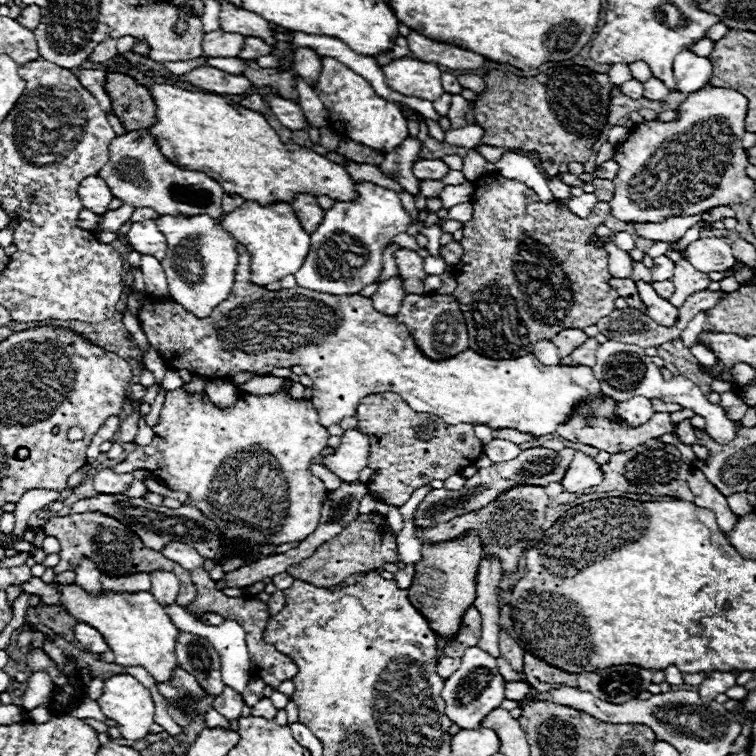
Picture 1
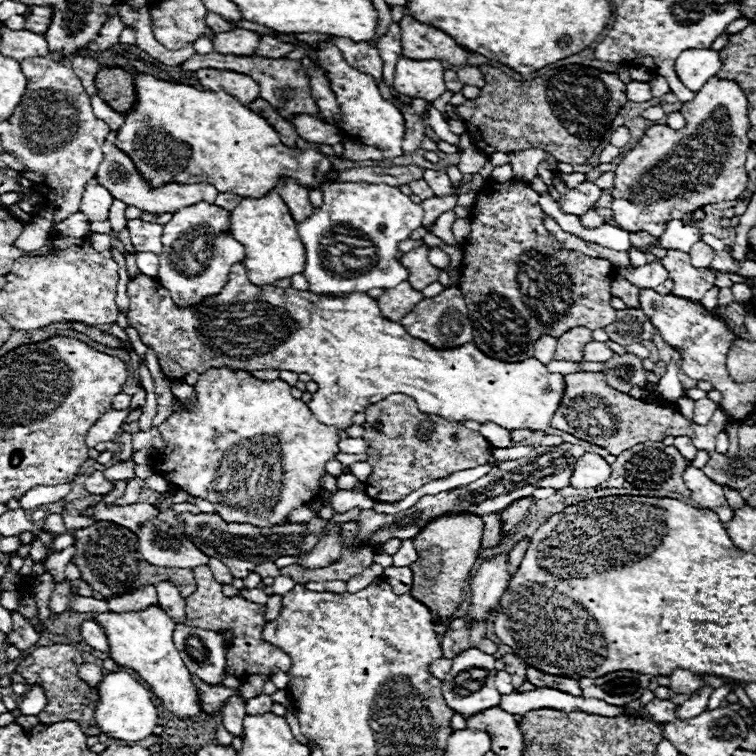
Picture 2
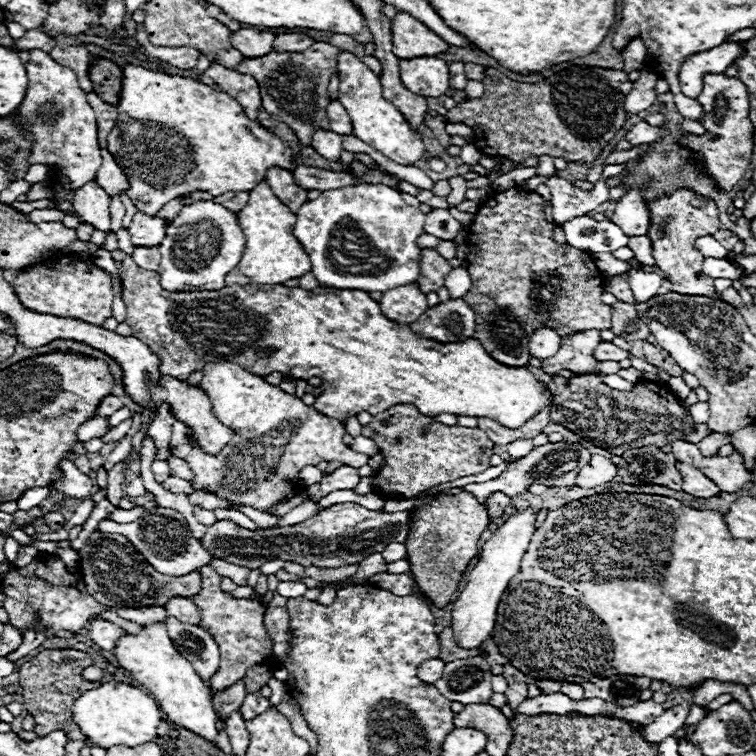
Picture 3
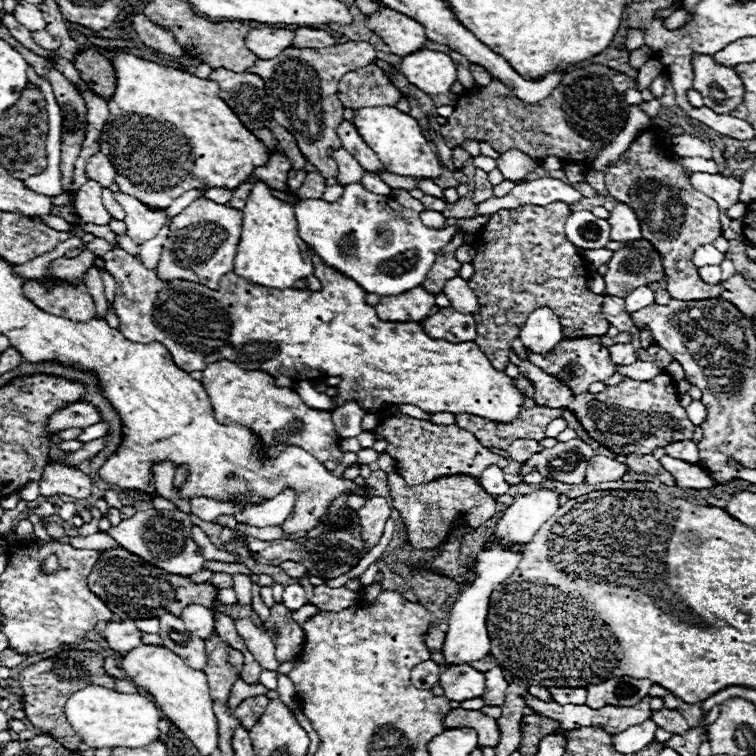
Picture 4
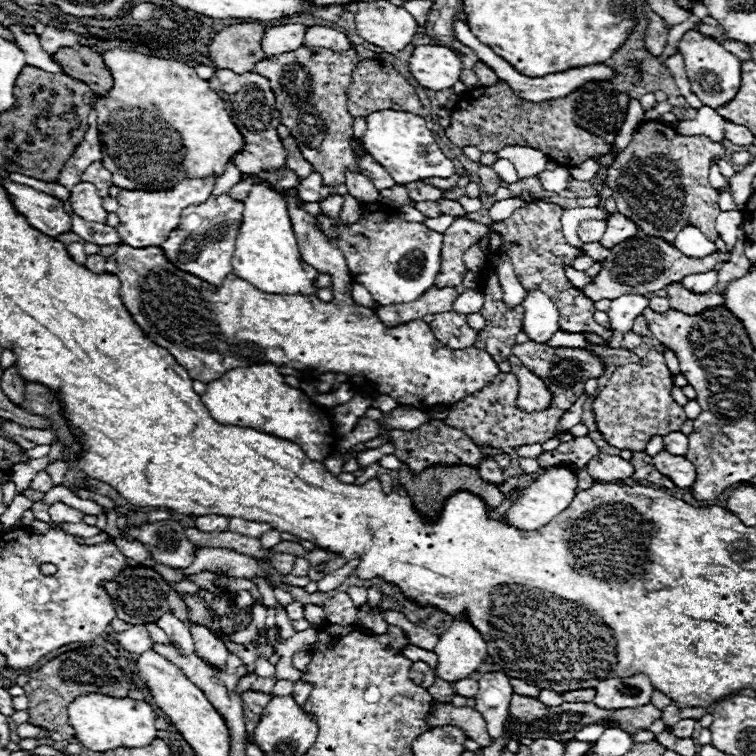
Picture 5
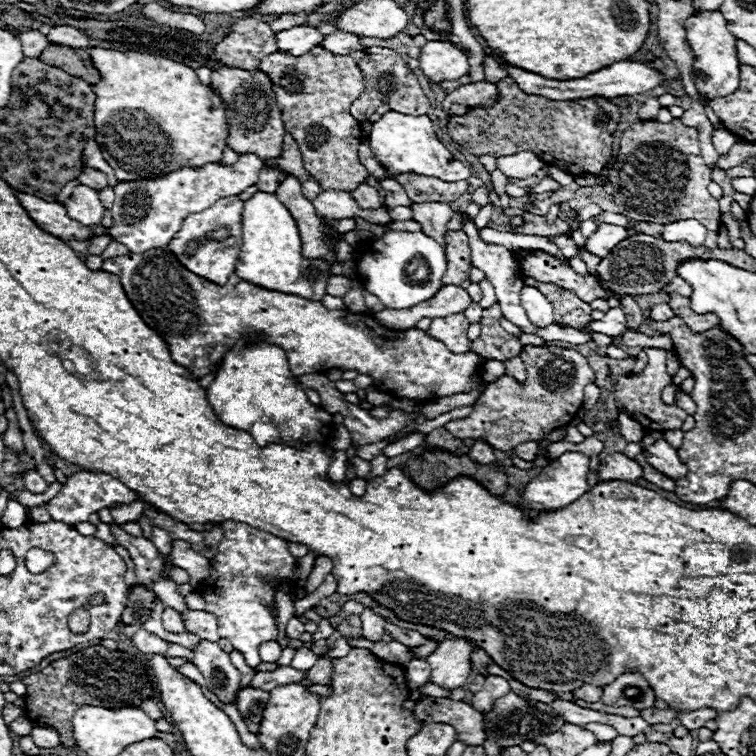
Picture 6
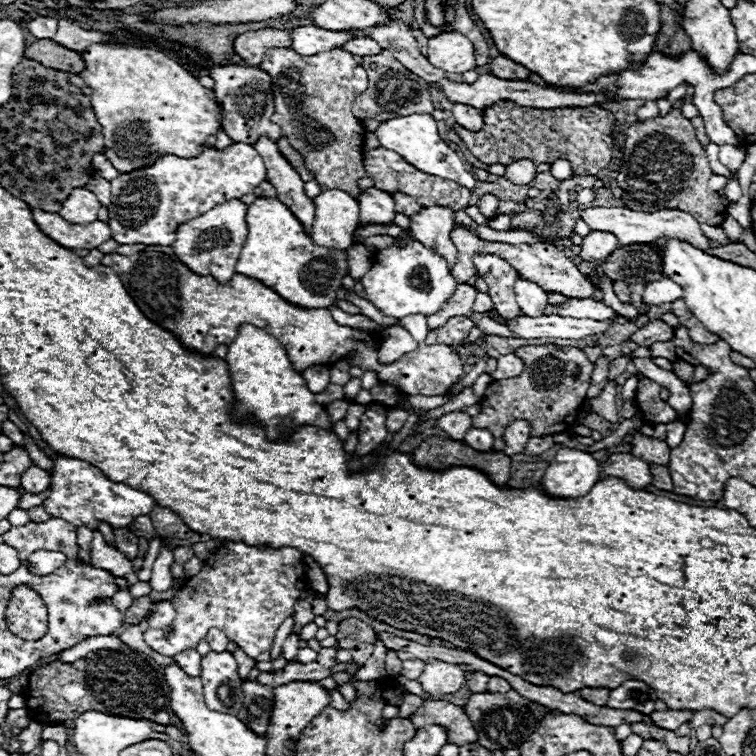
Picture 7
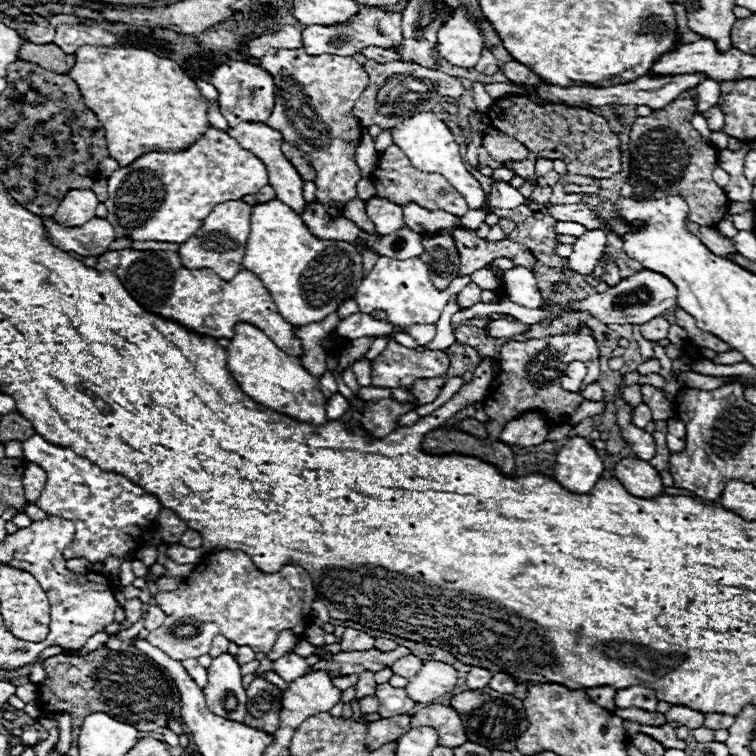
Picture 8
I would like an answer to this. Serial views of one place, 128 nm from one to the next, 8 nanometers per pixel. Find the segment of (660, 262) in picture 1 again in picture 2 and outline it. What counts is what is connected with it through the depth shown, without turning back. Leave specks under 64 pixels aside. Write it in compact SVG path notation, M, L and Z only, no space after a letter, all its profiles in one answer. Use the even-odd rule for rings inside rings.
M660 262L646 264L646 266L634 266L634 268L614 266L614 274L624 276L630 284L636 284L640 290L644 290L644 288L654 290L656 286L664 284L664 280L668 280L668 272Z

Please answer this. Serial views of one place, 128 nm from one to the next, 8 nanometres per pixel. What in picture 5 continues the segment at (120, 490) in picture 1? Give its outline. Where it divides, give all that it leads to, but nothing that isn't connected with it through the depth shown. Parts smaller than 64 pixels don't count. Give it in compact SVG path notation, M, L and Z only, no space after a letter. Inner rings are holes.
M38 472L38 474L34 476L32 484L30 484L30 488L36 490L36 492L48 492L52 486L54 486L54 484L52 484L52 480L50 480L50 476L48 476L46 472Z

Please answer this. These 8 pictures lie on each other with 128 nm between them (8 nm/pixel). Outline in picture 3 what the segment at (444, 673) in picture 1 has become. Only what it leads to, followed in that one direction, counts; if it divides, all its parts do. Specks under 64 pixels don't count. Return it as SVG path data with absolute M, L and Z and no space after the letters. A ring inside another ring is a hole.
M438 658L424 660L424 664L420 664L420 668L418 668L418 678L426 684L434 684L442 676L442 670L444 670L442 660L438 660Z

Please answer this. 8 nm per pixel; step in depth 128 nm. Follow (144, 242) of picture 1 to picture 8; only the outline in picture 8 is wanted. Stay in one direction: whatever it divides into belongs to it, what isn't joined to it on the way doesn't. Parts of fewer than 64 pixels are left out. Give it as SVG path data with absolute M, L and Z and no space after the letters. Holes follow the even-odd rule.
M210 126L186 152L148 152L108 176L106 220L114 226L116 238L180 244L194 236L216 204L256 194L266 184L266 166L226 132Z

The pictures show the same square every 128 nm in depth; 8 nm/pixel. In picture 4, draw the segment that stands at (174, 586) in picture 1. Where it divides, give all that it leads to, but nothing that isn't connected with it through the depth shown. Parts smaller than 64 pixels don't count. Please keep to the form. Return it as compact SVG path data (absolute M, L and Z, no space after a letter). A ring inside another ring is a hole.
M192 604L188 608L184 608L184 616L182 616L186 628L190 632L194 632L196 636L200 636L202 640L208 640L214 624L212 624L212 612L200 604Z

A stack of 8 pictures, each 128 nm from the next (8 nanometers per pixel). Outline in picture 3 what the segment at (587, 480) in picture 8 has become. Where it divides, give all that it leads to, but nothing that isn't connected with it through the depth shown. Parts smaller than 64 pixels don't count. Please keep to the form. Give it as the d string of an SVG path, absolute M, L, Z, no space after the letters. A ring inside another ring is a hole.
M532 508L516 510L512 516L508 516L504 520L504 524L498 526L498 530L492 534L492 538L484 544L484 548L478 556L478 564L468 574L466 586L460 592L460 596L452 608L450 628L454 632L456 644L460 644L460 648L478 648L484 640L490 638L490 634L494 630L494 618L496 618L500 596L504 594L510 578L520 572L520 560L530 546L536 516L538 516L538 512Z

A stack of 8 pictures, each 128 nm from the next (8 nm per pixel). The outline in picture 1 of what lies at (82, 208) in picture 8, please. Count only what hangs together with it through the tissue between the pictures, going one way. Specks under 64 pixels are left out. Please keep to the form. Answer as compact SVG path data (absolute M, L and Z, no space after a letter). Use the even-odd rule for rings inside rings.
M88 176L80 182L78 188L78 196L84 204L84 208L96 212L96 214L106 214L108 212L108 204L114 198L110 188L104 184L104 180L100 176Z

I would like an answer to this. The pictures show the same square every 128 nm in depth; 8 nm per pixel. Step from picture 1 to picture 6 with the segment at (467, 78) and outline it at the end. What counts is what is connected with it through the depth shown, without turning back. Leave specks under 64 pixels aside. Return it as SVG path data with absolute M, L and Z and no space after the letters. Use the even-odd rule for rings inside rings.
M486 56L484 58L484 78L488 82L494 82L496 84L498 80L502 80L506 76L508 76L508 72L506 72L506 68L498 60L494 60L492 56Z

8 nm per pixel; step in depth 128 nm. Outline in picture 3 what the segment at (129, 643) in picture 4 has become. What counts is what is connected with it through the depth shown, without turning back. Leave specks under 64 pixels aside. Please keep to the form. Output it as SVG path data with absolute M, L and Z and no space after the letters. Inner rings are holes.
M102 618L92 620L88 630L90 630L92 642L94 642L98 648L102 648L102 650L114 650L114 648L116 648L116 642L124 636L124 630L122 630L122 628L118 628L118 626L112 624L112 622L106 622L106 620L102 620Z

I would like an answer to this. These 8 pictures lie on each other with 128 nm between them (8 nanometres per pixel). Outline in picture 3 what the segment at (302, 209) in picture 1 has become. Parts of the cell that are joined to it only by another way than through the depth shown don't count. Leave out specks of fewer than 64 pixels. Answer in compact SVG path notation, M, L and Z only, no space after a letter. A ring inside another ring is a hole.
M274 166L272 170L266 172L266 182L268 186L272 188L272 192L284 202L288 204L288 208L292 212L298 212L298 208L308 200L306 198L306 190L300 188L296 182L294 182L294 176L290 170L284 170L284 168L278 168Z

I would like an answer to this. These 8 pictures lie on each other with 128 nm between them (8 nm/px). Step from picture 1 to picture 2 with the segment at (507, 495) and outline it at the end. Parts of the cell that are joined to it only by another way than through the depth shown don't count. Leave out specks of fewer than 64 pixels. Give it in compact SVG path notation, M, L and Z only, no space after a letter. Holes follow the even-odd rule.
M522 498L522 500L510 504L508 508L504 508L504 510L500 512L500 516L502 516L502 520L504 520L504 530L506 530L506 532L512 532L514 526L522 522L522 516L524 516L524 512L530 510L530 506L532 506L530 498Z

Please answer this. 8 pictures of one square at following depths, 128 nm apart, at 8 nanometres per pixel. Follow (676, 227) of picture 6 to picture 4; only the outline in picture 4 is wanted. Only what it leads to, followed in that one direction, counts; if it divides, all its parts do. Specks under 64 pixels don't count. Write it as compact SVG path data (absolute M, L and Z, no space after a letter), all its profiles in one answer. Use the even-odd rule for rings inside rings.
M702 244L694 250L692 262L700 268L704 264L720 264L724 260L724 254L718 252L718 248L714 244Z

